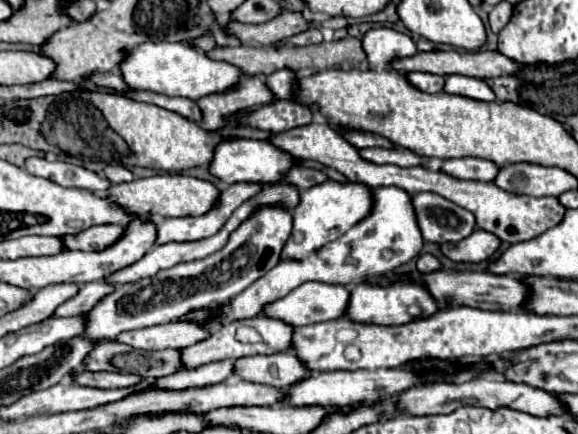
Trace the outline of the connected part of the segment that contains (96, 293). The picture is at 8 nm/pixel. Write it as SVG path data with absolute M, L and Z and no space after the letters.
M100 280L100 282L88 282L84 286L78 286L78 294L72 296L70 300L66 300L64 304L60 304L54 310L54 318L70 318L70 316L78 316L78 314L86 314L100 298L104 298L104 294L110 294L114 288Z

